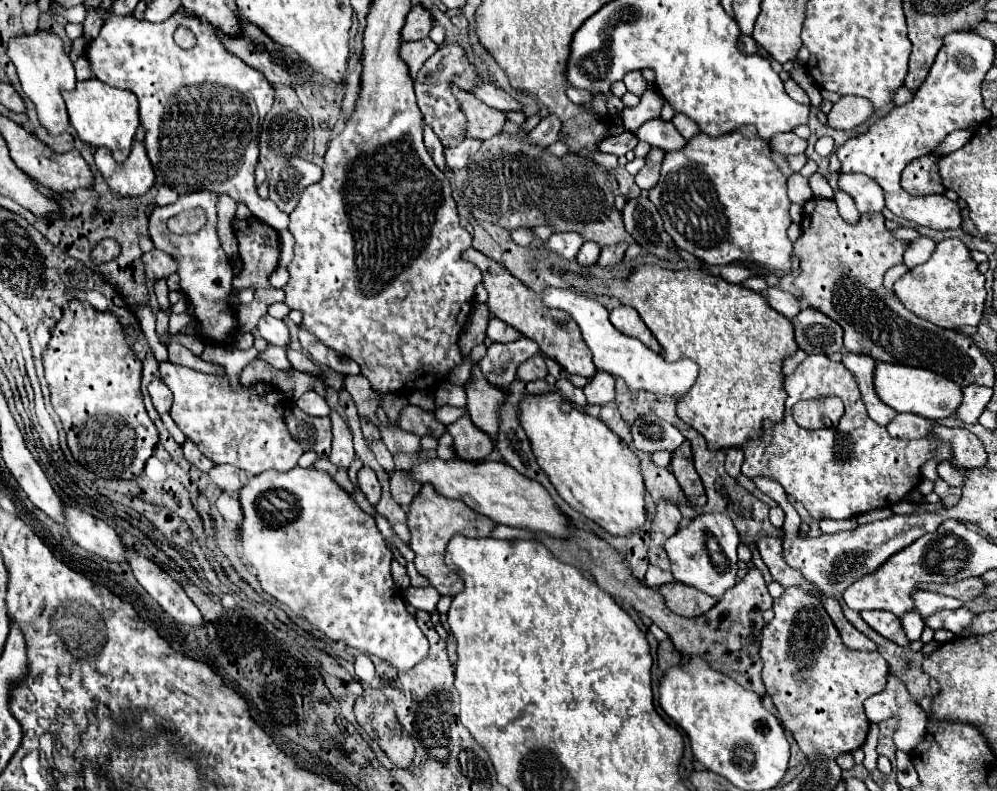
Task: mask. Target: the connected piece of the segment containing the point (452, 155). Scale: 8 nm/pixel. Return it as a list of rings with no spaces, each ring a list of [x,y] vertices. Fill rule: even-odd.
[[[465,139],[461,141],[457,147],[447,147],[445,149],[445,161],[447,167],[453,169],[465,169],[469,165],[469,157],[477,153],[481,141],[473,141],[473,139]]]

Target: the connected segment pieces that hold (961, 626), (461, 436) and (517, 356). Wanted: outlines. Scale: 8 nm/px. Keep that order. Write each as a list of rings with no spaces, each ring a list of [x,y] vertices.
[[[961,607],[957,611],[939,611],[937,615],[931,615],[929,621],[925,621],[931,629],[947,629],[955,637],[961,637],[965,629],[971,627],[975,613],[971,613],[967,607]]]
[[[469,415],[461,417],[459,421],[451,423],[447,431],[453,437],[455,453],[459,459],[465,461],[483,461],[493,451],[493,441],[481,429],[473,425]]]
[[[521,337],[513,343],[493,343],[487,349],[487,355],[479,361],[481,373],[485,379],[499,389],[505,389],[515,381],[517,365],[539,353],[539,345],[533,339]]]

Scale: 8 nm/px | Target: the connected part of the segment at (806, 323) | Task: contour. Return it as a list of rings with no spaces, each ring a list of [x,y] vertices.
[[[811,307],[803,309],[795,319],[795,341],[799,349],[809,353],[821,353],[831,355],[843,349],[843,331],[833,323],[831,319],[825,319],[819,311],[813,311]]]

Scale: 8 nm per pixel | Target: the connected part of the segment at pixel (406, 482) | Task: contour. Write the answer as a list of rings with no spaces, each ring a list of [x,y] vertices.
[[[391,475],[389,483],[391,483],[391,495],[401,507],[407,507],[421,489],[421,483],[413,483],[413,479],[405,479],[405,475]]]

